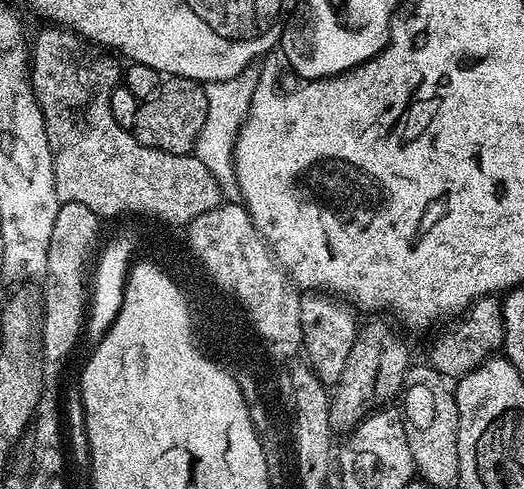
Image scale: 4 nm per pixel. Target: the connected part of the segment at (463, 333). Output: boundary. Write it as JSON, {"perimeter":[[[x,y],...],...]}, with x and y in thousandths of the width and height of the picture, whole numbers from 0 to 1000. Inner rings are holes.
{"perimeter":[[[943,603],[918,607],[859,669],[861,673],[844,683],[823,710],[817,744],[845,771],[872,775],[908,759],[908,751],[922,746],[924,740],[935,736],[939,726],[948,724],[960,712],[966,695],[966,671],[958,642],[958,616]]]}

